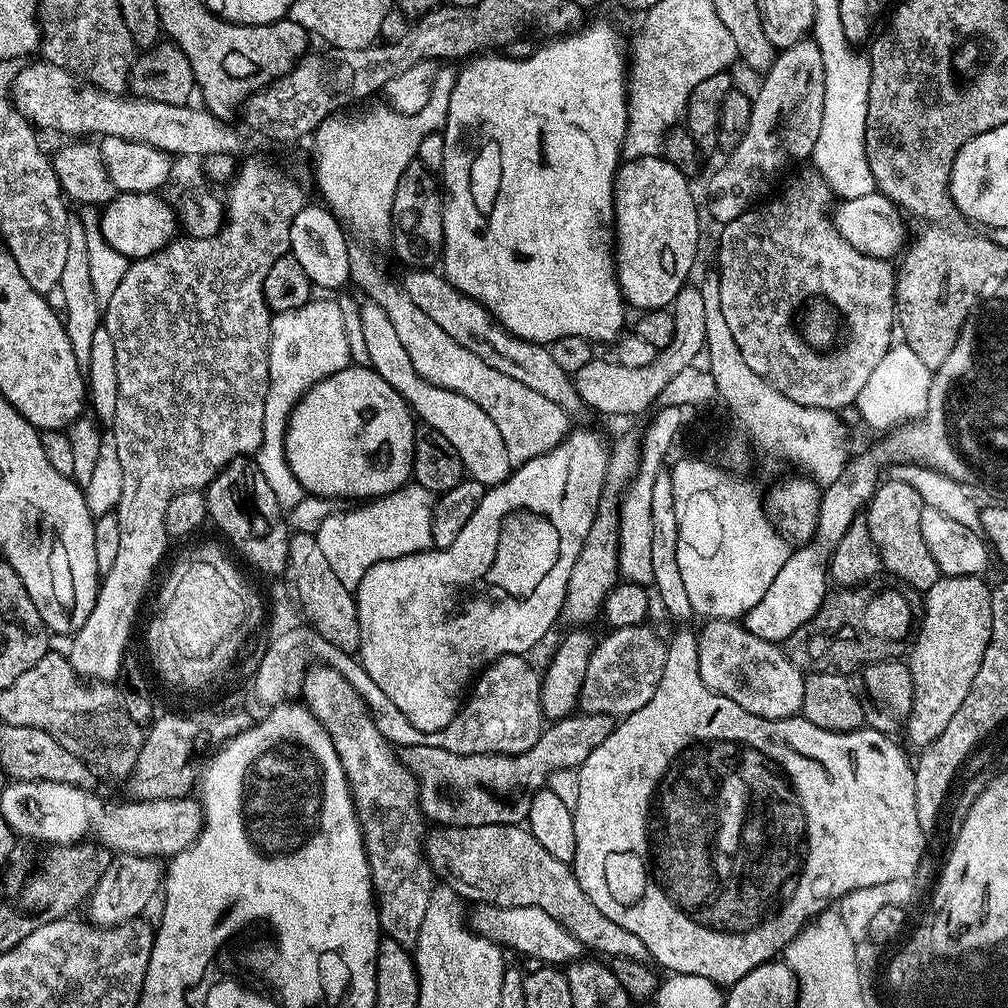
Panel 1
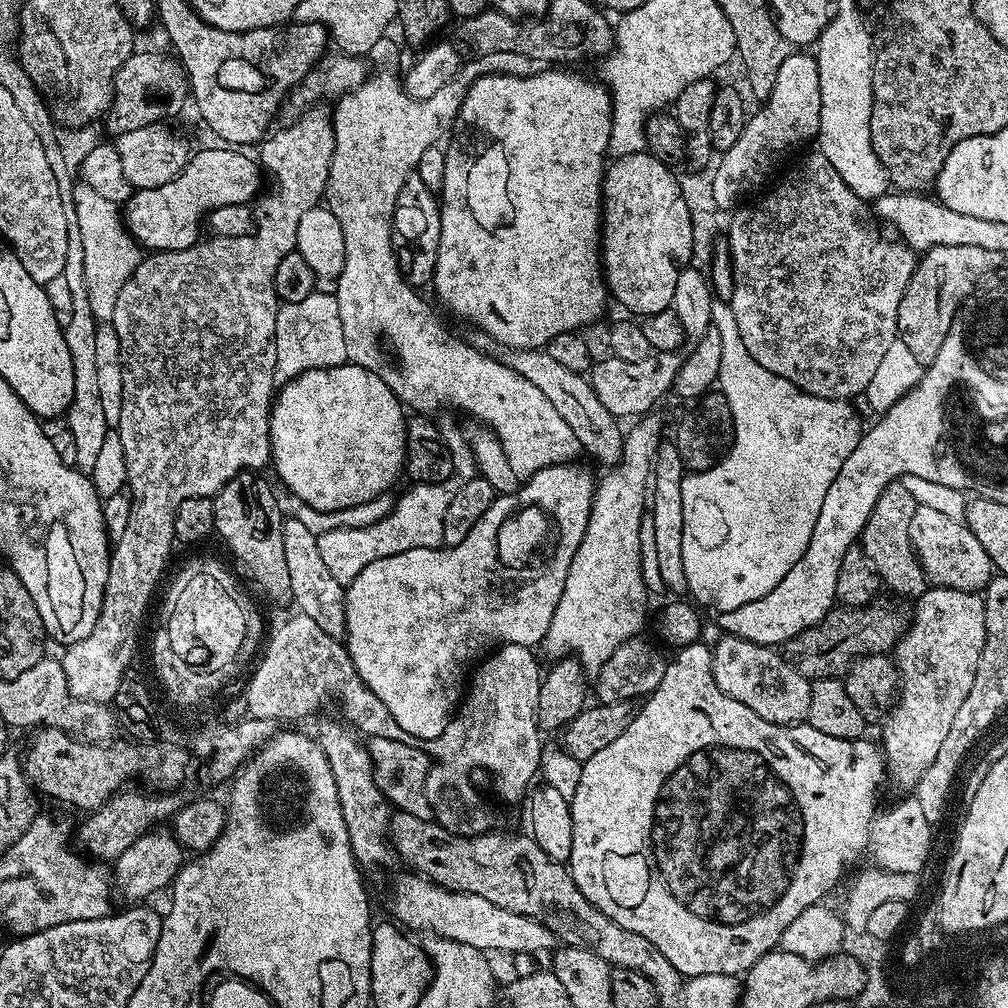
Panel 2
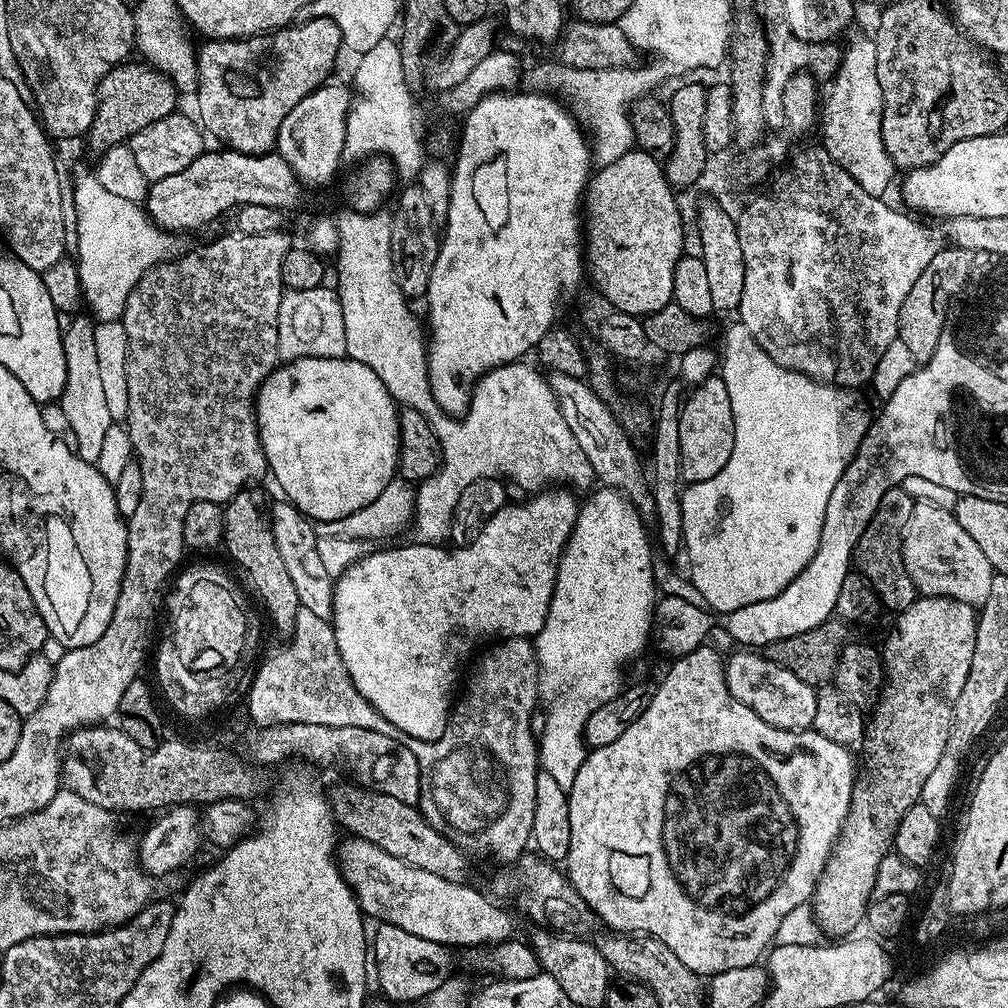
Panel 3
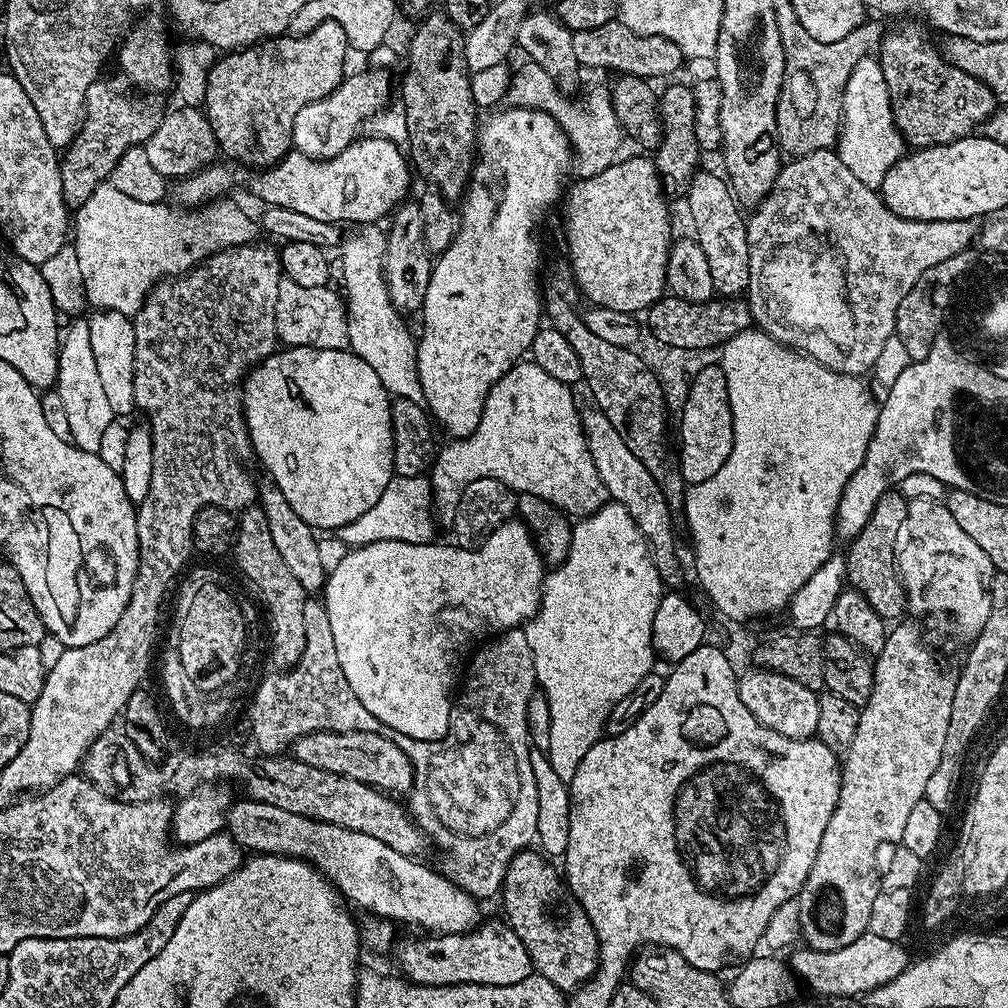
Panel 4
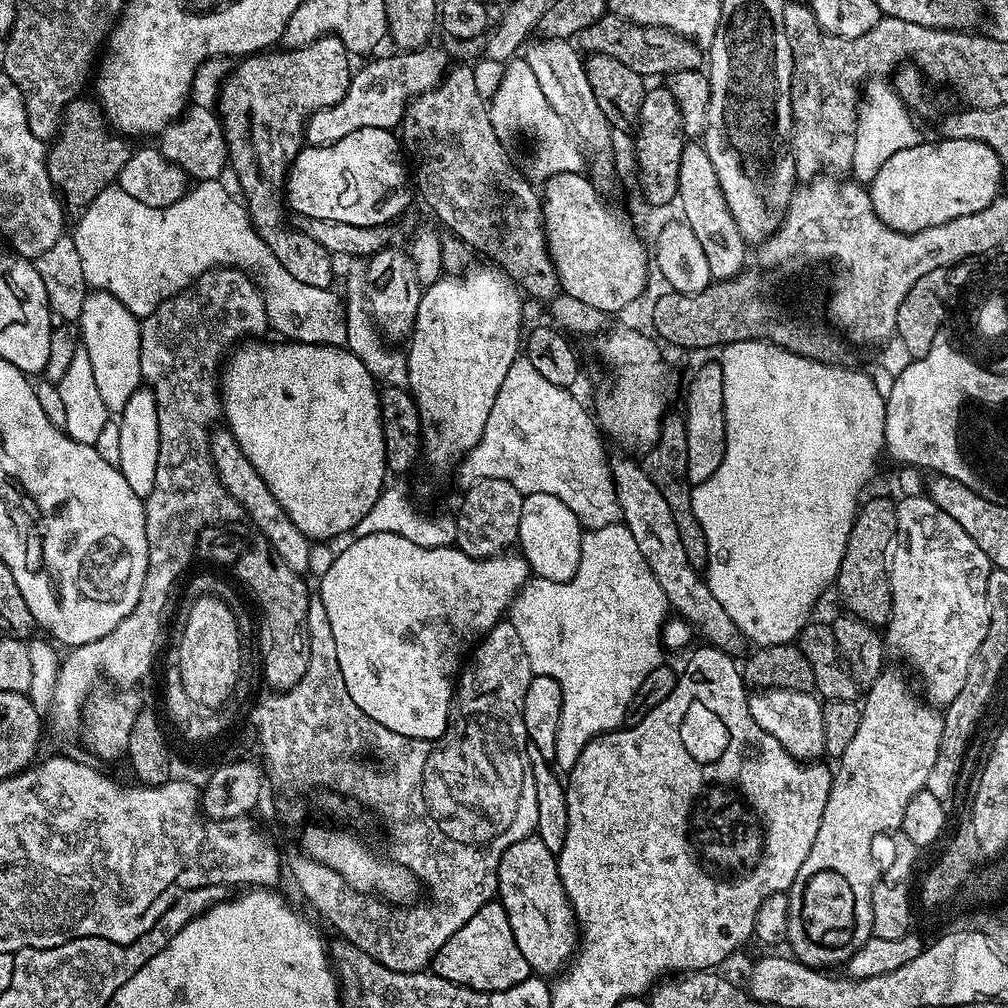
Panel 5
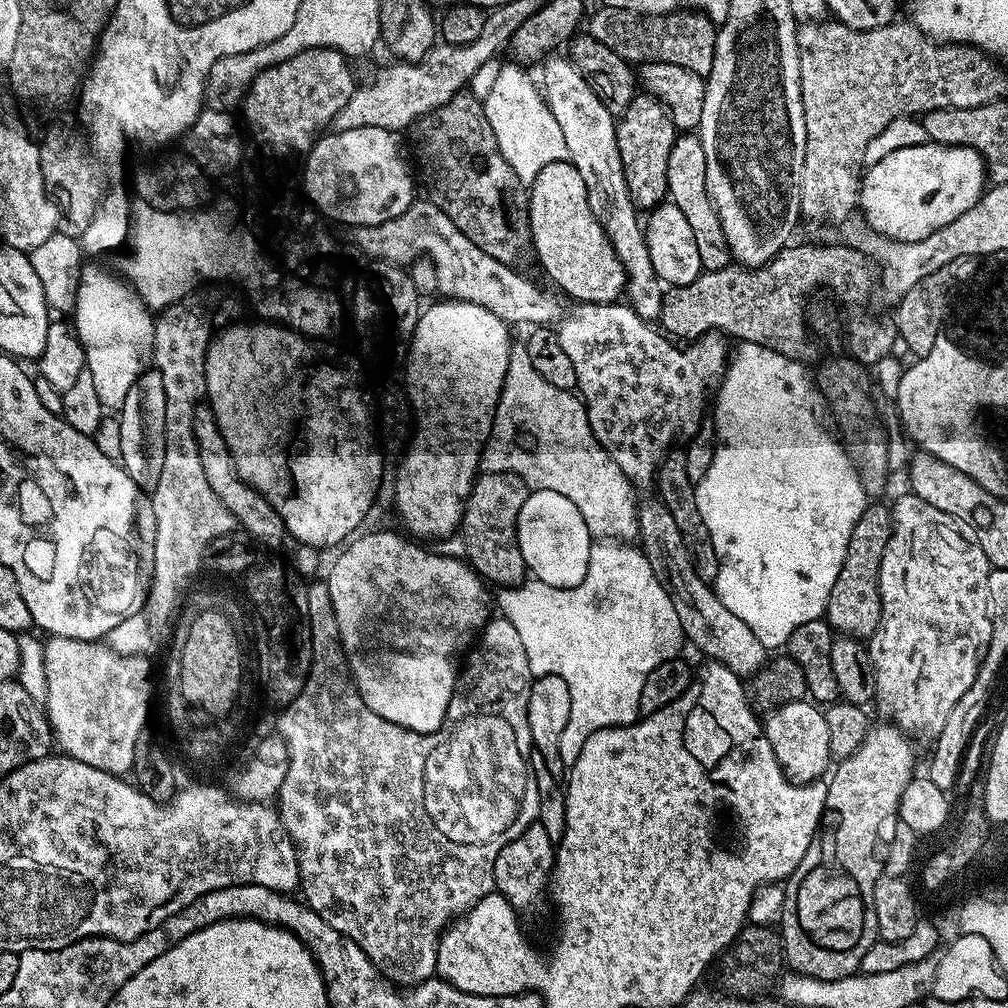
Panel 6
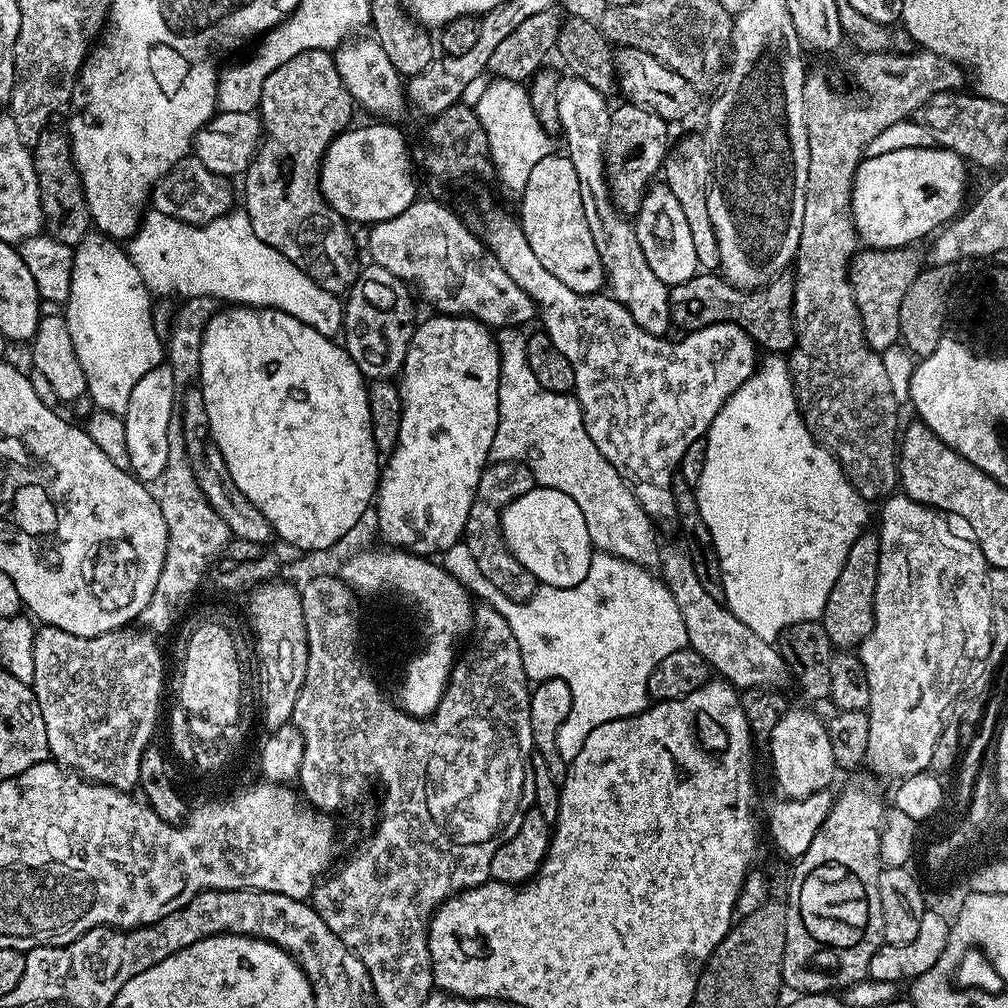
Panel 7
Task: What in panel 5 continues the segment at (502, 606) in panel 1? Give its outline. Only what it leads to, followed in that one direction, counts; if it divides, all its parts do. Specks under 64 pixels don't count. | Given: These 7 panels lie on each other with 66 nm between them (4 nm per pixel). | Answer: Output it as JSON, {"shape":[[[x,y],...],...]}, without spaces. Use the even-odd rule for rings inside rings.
{"shape":[[[378,533],[365,537],[355,537],[353,544],[337,551],[330,562],[330,570],[319,577],[320,592],[318,598],[322,606],[326,606],[326,618],[330,618],[330,631],[334,634],[334,650],[338,650],[338,670],[342,670],[342,682],[346,682],[346,694],[354,698],[354,706],[366,714],[374,722],[386,726],[386,730],[394,730],[394,734],[402,734],[406,738],[415,740],[440,740],[448,729],[448,715],[452,709],[452,697],[456,691],[458,677],[462,665],[472,649],[487,636],[495,624],[505,619],[506,613],[512,607],[512,599],[520,593],[520,589],[530,579],[530,569],[527,561],[519,551],[509,550],[499,556],[491,556],[485,560],[470,558],[458,547],[426,549],[414,546],[407,538],[399,534]]]}

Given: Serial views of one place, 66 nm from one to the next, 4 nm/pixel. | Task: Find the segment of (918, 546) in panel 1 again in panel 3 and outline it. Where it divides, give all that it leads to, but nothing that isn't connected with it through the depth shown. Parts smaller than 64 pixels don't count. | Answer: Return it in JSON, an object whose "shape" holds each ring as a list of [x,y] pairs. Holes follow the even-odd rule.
{"shape":[[[902,486],[886,490],[878,502],[878,510],[874,518],[870,518],[870,526],[862,530],[862,538],[856,543],[854,557],[855,567],[868,579],[870,586],[876,591],[876,597],[885,609],[892,614],[905,612],[918,599],[918,593],[910,574],[904,565],[904,555],[900,549],[900,537],[906,521],[910,518],[910,510],[914,510],[916,501]]]}

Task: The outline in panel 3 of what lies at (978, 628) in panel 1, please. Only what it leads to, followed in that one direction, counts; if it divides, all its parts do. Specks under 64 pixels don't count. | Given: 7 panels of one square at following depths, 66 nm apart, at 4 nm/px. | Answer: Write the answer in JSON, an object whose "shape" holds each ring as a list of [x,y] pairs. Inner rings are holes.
{"shape":[[[920,596],[893,619],[896,621],[882,643],[884,689],[870,713],[862,741],[863,774],[857,775],[852,786],[850,806],[840,828],[840,837],[832,848],[810,901],[812,916],[825,937],[848,938],[859,924],[861,927],[876,885],[878,866],[893,847],[896,828],[905,823],[906,817],[917,807],[926,778],[930,778],[934,766],[938,766],[938,758],[942,758],[942,750],[946,750],[954,706],[958,702],[958,694],[962,694],[962,686],[966,686],[970,662],[974,662],[977,619],[978,612],[973,605],[949,596]]]}

